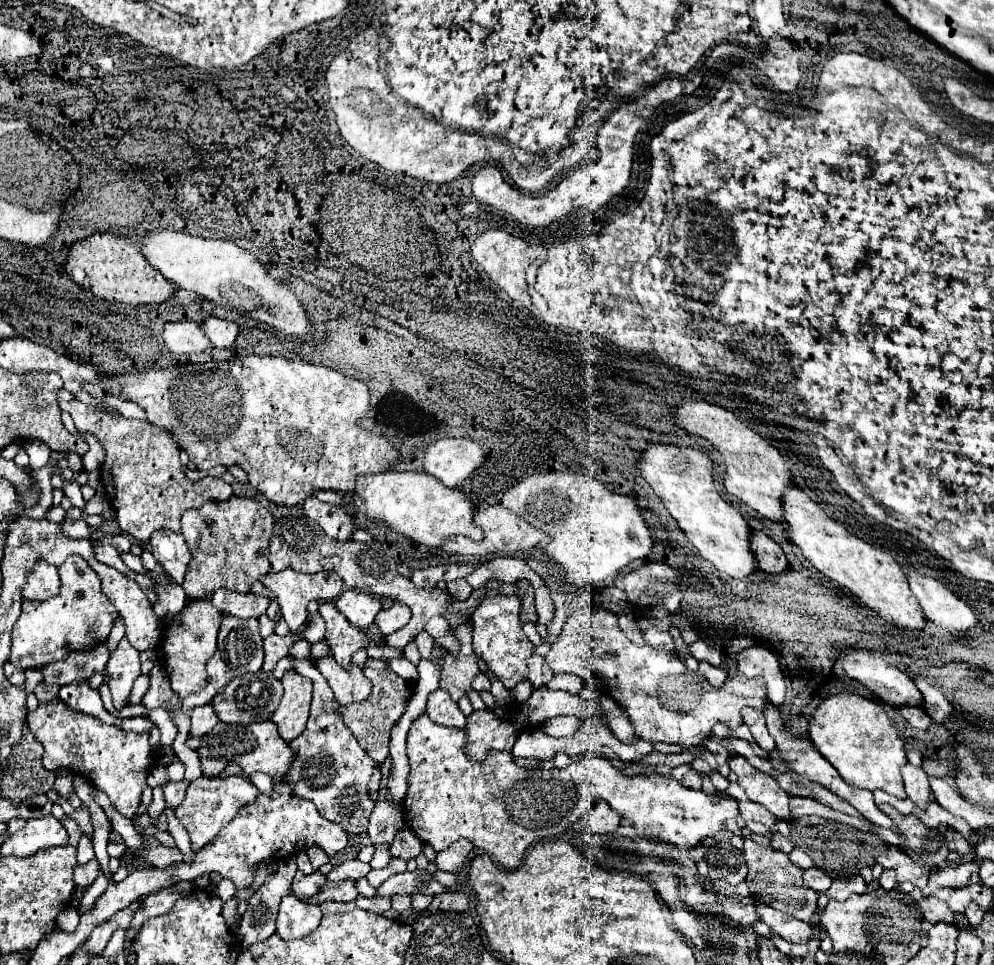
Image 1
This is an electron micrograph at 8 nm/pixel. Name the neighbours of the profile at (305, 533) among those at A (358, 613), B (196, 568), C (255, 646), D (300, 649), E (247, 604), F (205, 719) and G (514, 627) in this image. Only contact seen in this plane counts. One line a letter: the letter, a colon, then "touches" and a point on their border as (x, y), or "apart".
A: touches (364, 591)
B: touches (269, 543)
C: apart
D: apart
E: apart
F: apart
G: touches (502, 593)

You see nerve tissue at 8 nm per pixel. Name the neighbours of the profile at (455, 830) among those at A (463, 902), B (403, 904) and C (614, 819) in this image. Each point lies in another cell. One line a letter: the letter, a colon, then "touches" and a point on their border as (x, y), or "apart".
A: apart
B: apart
C: touches (606, 803)

